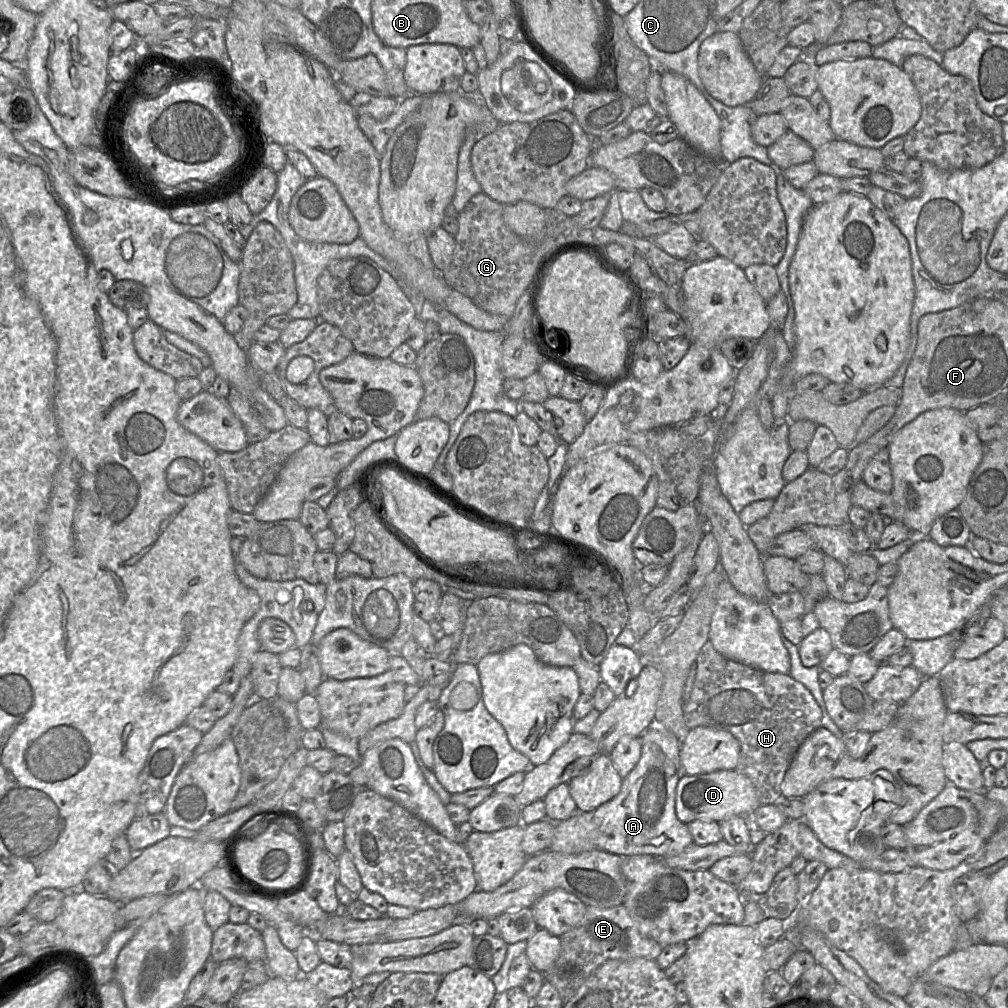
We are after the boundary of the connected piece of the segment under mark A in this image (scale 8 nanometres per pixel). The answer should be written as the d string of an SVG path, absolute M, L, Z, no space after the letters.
M656 724L641 735L638 763L623 778L618 794L592 812L599 829L598 850L619 856L650 854L667 858L694 843L688 824L680 821L675 812L676 788L682 777L681 746L682 742L672 732Z

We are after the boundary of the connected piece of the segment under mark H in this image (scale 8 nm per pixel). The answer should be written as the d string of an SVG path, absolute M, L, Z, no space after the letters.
M709 640L701 648L697 656L696 663L696 676L692 692L688 704L683 707L683 718L686 726L688 729L704 726L730 732L740 743L740 757L735 770L744 774L752 781L756 788L761 805L775 804L782 797L782 781L799 747L811 733L813 733L819 727L822 727L821 708L819 707L811 692L802 683L796 681L790 675L765 672L742 664L738 661L725 658L714 649L712 642Z

